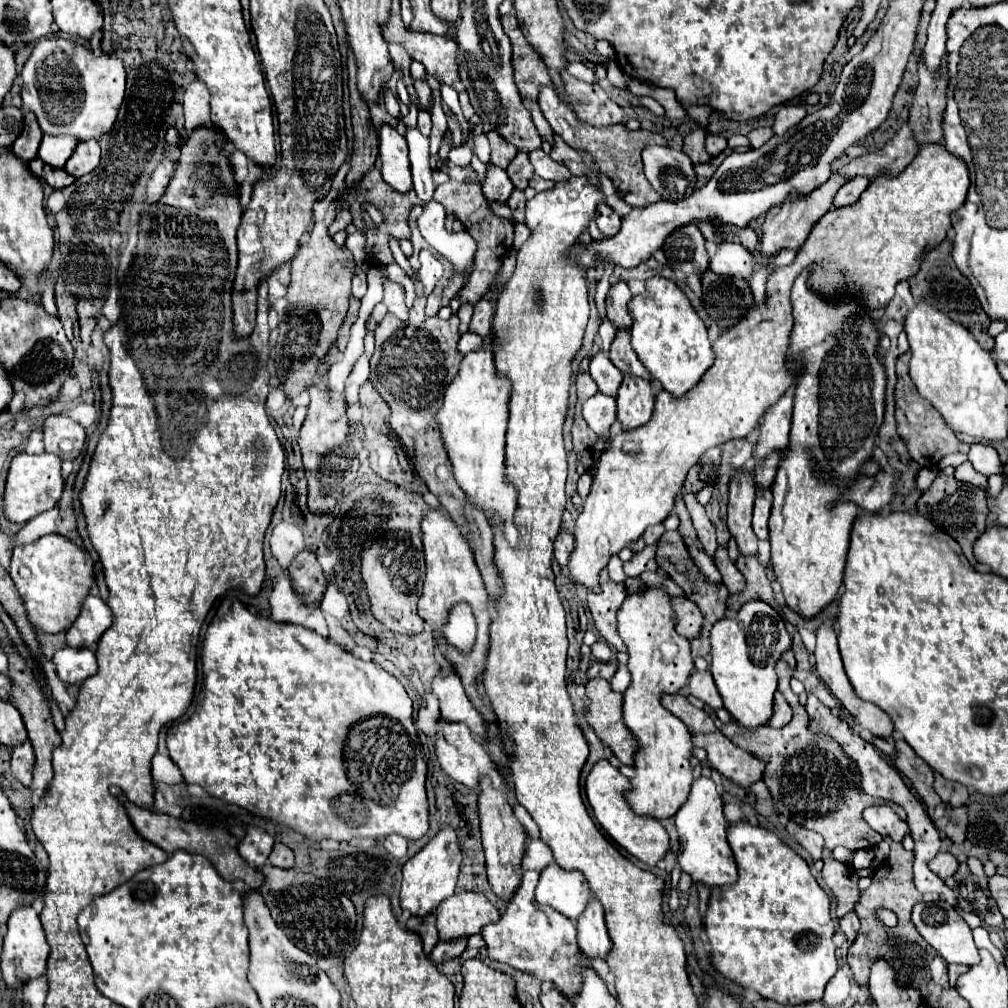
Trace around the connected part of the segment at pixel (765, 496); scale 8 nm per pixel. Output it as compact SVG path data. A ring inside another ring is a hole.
M771 488L758 491L756 497L757 499L755 499L753 509L752 527L759 539L768 540L769 529L765 527L765 525L767 525L765 521L769 519L771 513L771 503L773 499Z

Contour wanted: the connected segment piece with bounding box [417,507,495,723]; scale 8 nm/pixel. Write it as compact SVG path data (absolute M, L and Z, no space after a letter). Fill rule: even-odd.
M437 507L431 509L423 519L421 519L421 531L423 531L423 549L425 549L425 563L427 563L427 575L425 575L425 583L423 583L423 591L419 597L419 615L433 627L433 633L439 641L439 649L445 655L445 659L455 667L455 671L461 675L463 687L467 691L467 695L471 697L473 705L479 709L479 713L483 715L483 719L495 721L495 715L483 705L477 689L475 689L475 675L479 673L479 669L485 667L485 655L487 655L487 647L489 647L489 611L487 611L487 591L481 579L481 573L477 569L475 563L475 555L473 549L469 545L469 539L461 533L461 527L451 519L451 515ZM459 601L467 601L473 607L473 613L477 617L477 645L473 647L473 651L469 655L459 653L453 647L447 647L445 641L441 639L441 625L447 621L447 613L449 609L459 603Z

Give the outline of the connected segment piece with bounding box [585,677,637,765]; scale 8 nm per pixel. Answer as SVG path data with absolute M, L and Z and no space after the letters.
M601 677L589 679L585 687L587 697L591 699L587 707L589 725L621 763L633 765L633 757L637 753L637 739L623 723L623 693L613 691L611 683Z

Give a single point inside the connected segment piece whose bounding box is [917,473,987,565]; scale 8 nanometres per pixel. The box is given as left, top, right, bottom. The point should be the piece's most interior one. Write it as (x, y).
(958, 509)

